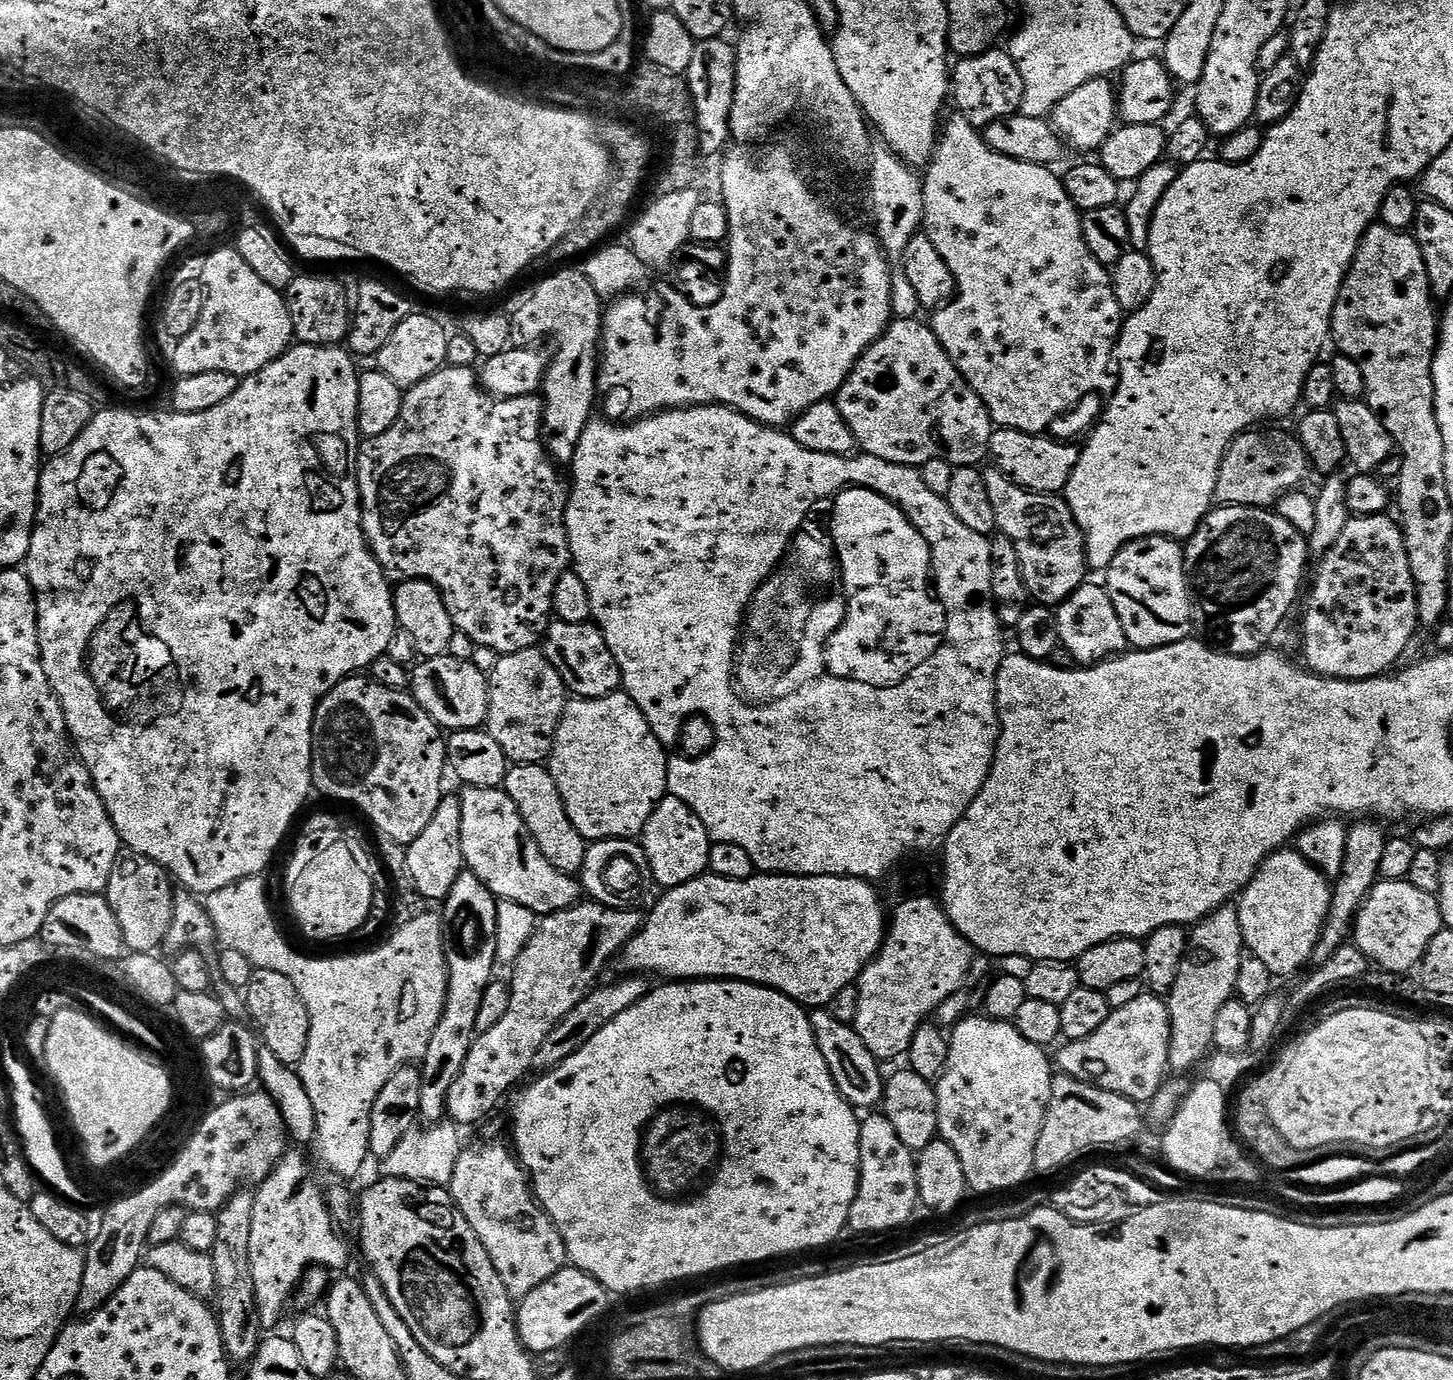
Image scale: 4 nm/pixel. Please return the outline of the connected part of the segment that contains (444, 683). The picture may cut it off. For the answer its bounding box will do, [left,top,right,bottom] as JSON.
[411,654,490,730]

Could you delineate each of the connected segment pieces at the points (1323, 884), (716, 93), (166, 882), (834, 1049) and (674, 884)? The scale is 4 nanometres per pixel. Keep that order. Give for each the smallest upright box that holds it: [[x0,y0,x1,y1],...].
[[1238,846,1332,977],[686,39,736,157],[106,855,176,953],[811,1008,885,1110],[642,794,713,890]]

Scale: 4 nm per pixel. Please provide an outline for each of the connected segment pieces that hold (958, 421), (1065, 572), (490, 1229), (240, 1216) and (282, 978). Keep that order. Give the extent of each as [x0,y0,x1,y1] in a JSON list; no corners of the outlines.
[[834,318,994,468],[984,466,1090,606],[450,1144,569,1298],[211,1190,262,1363],[246,969,312,1066]]

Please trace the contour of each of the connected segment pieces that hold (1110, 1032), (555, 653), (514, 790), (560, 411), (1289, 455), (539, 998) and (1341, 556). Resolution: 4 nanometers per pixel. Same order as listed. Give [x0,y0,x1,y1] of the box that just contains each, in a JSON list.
[[1054,994,1172,1102],[542,619,621,700],[502,764,590,876],[510,266,605,466],[1213,430,1310,507],[447,902,642,1126],[1304,514,1418,680]]

